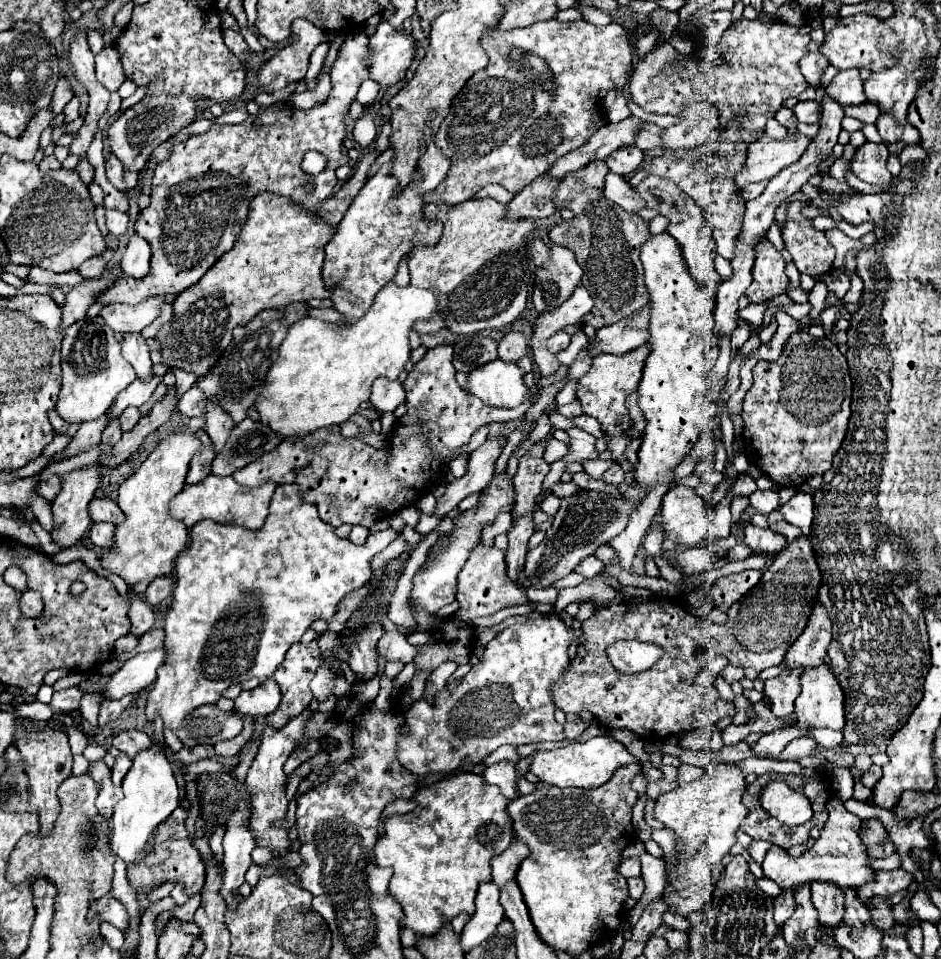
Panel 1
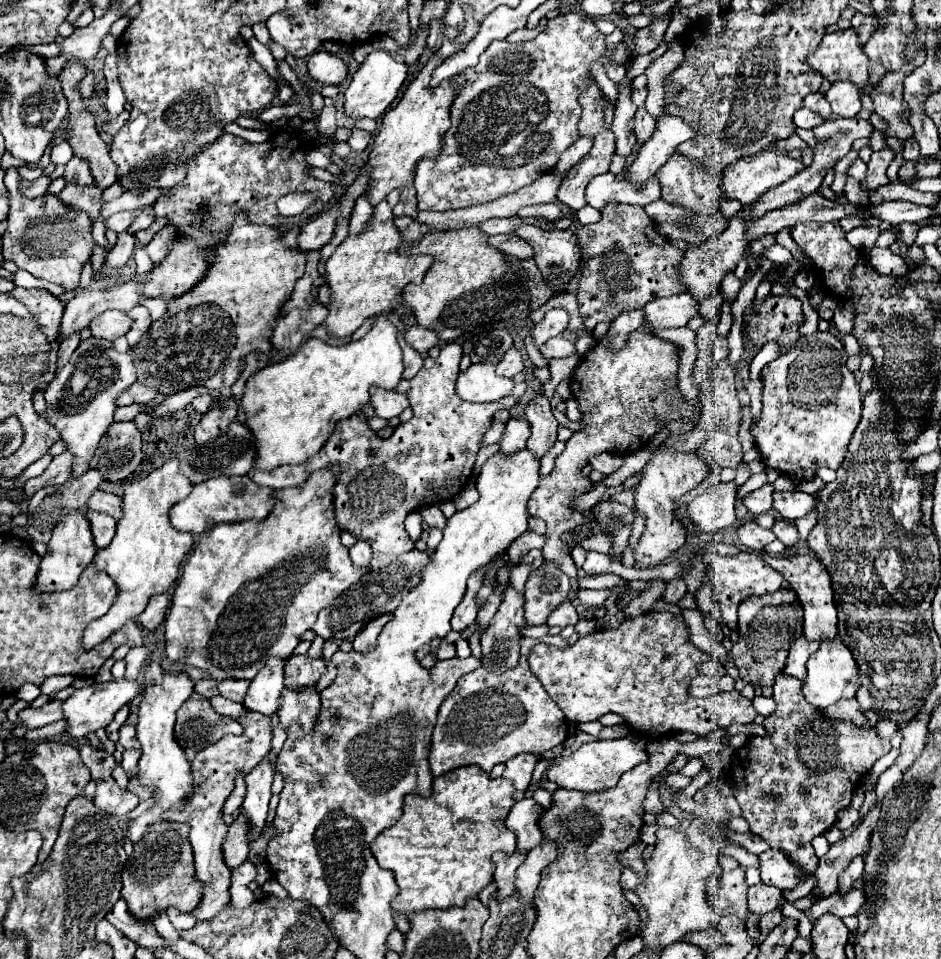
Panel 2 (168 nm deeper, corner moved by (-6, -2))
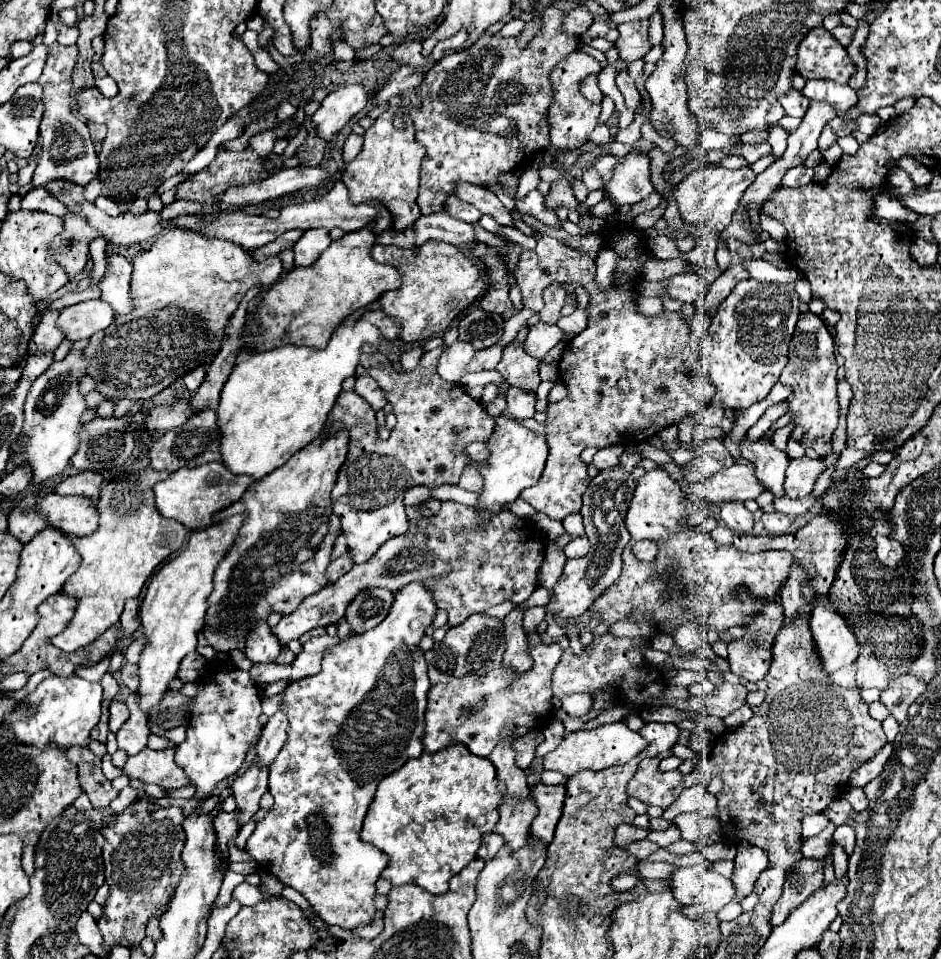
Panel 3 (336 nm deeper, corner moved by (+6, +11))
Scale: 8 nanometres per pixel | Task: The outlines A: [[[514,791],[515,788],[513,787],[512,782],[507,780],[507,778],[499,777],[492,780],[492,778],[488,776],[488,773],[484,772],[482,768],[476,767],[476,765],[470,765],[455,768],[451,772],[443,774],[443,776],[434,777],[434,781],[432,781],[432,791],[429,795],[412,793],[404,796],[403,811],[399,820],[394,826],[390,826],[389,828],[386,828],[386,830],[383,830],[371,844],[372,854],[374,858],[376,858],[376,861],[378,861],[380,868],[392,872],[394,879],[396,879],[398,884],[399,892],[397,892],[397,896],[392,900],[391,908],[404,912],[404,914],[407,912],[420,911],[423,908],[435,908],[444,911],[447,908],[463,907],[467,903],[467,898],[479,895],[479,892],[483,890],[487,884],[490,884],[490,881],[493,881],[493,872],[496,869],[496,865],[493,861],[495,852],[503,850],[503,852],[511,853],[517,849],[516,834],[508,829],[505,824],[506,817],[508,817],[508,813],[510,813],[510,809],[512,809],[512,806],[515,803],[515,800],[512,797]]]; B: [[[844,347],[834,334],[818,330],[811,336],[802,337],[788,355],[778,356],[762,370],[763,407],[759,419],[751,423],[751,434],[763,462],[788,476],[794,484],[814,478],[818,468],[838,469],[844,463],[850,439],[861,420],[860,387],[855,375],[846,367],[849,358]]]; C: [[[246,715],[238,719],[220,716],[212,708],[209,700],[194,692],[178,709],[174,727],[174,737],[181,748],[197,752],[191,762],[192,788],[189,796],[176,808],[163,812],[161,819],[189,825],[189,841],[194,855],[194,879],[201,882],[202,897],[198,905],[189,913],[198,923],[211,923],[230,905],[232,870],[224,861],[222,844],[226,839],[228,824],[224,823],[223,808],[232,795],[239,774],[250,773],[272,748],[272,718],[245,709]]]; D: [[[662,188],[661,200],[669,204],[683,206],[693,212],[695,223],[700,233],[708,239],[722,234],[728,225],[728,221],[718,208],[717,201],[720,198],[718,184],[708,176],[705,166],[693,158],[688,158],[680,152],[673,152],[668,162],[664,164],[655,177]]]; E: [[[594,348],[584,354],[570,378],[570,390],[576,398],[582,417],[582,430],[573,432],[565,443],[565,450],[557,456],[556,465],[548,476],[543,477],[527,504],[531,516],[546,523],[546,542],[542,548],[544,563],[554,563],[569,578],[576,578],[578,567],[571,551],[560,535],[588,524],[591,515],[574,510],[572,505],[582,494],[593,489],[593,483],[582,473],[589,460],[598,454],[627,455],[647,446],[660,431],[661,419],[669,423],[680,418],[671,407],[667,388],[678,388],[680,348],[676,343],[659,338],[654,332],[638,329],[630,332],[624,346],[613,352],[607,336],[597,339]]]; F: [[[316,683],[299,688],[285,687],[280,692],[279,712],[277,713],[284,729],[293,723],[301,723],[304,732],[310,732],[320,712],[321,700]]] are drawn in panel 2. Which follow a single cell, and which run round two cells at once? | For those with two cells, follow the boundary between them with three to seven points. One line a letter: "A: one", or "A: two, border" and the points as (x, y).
A: one
B: one
C: two, border (237, 719), (242, 727), (239, 734), (223, 735), (197, 752)
D: one
E: one
F: one

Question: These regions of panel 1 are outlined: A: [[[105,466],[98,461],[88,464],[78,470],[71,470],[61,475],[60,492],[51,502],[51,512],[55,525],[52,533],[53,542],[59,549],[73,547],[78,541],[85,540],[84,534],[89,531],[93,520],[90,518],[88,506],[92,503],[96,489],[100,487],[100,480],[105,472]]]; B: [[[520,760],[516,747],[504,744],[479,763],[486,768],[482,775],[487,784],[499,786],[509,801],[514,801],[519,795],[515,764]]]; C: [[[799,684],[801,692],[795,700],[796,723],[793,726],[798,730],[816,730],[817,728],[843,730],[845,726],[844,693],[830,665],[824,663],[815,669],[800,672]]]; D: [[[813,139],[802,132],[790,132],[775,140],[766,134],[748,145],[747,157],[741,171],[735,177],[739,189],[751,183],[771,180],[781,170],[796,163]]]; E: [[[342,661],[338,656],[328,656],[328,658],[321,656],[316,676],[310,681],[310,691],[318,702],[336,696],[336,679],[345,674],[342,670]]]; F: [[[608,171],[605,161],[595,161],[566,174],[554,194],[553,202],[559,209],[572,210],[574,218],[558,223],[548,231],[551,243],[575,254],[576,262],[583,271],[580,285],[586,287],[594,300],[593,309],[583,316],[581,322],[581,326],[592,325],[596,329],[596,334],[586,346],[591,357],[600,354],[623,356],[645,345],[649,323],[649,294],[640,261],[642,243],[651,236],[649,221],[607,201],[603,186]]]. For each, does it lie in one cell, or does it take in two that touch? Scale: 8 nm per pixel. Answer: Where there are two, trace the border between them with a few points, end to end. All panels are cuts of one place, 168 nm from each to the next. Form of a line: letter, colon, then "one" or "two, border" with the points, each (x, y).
A: one
B: two, border (515, 763), (511, 760), (502, 760), (485, 767)
C: one
D: one
E: one
F: two, border (647, 306), (644, 305), (632, 316), (612, 324), (605, 324), (596, 329)

